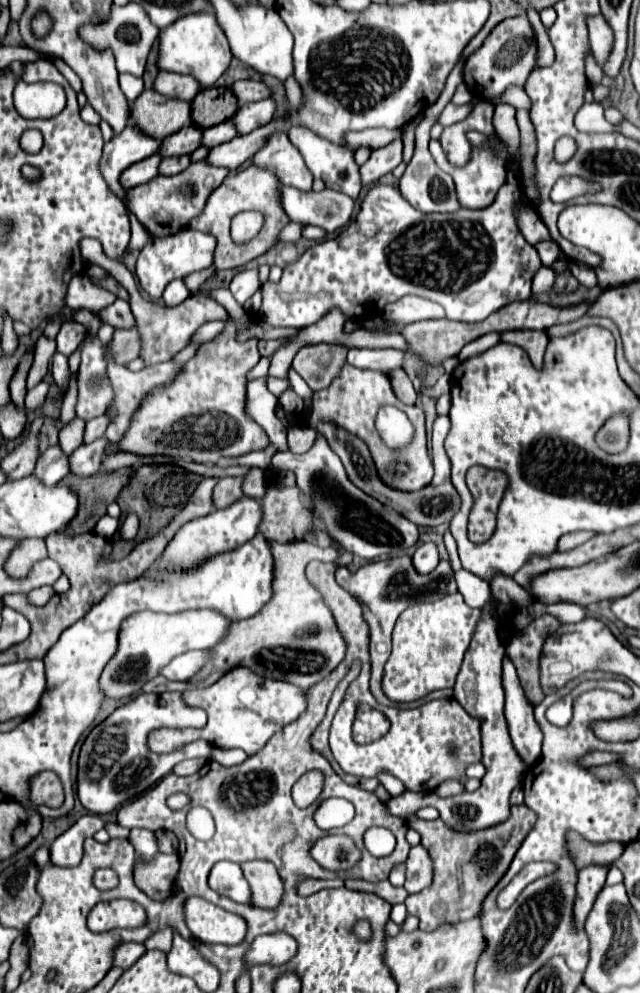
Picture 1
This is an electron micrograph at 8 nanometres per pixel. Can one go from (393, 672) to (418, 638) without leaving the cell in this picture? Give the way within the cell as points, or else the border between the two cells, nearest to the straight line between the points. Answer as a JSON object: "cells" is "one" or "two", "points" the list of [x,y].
{"cells":"one","points":[[391,673],[389,665]]}

